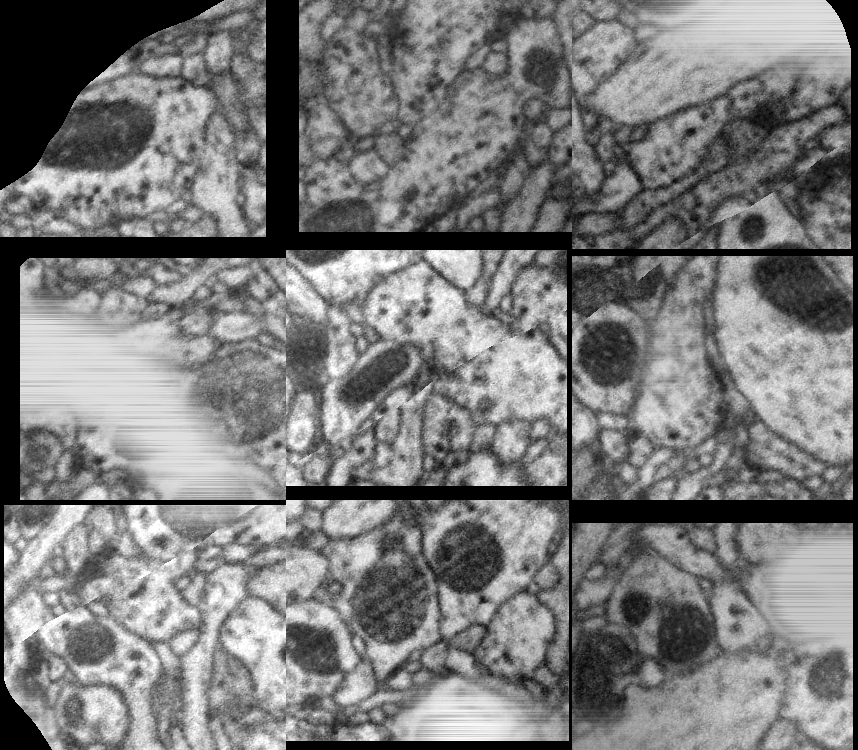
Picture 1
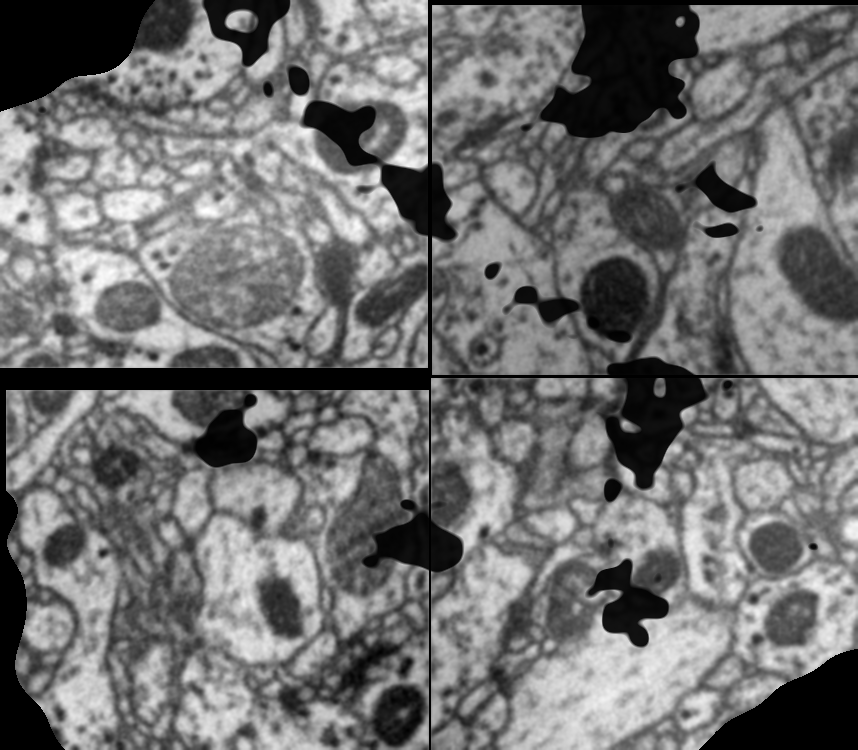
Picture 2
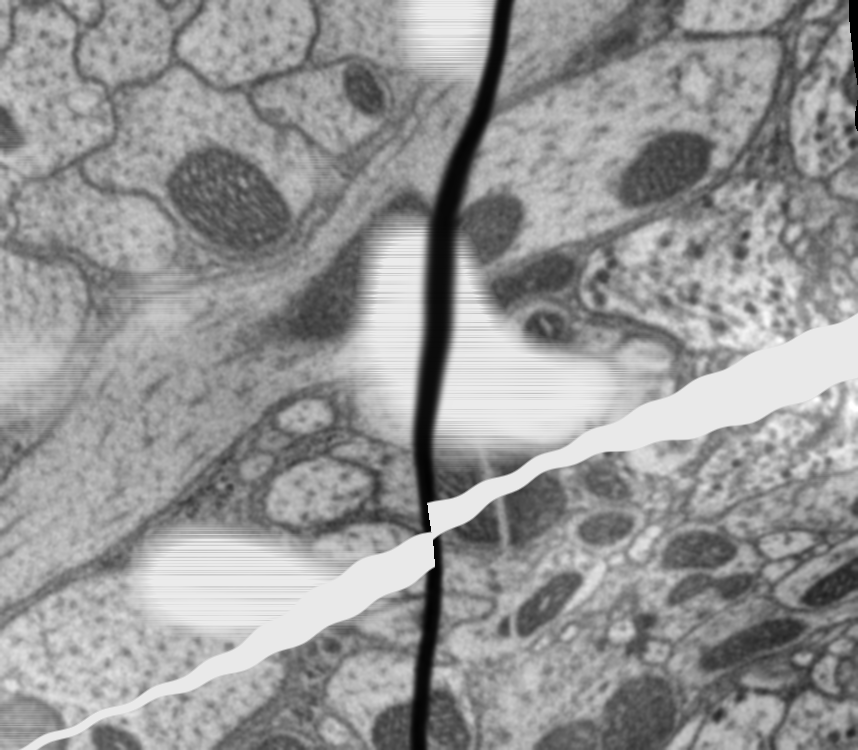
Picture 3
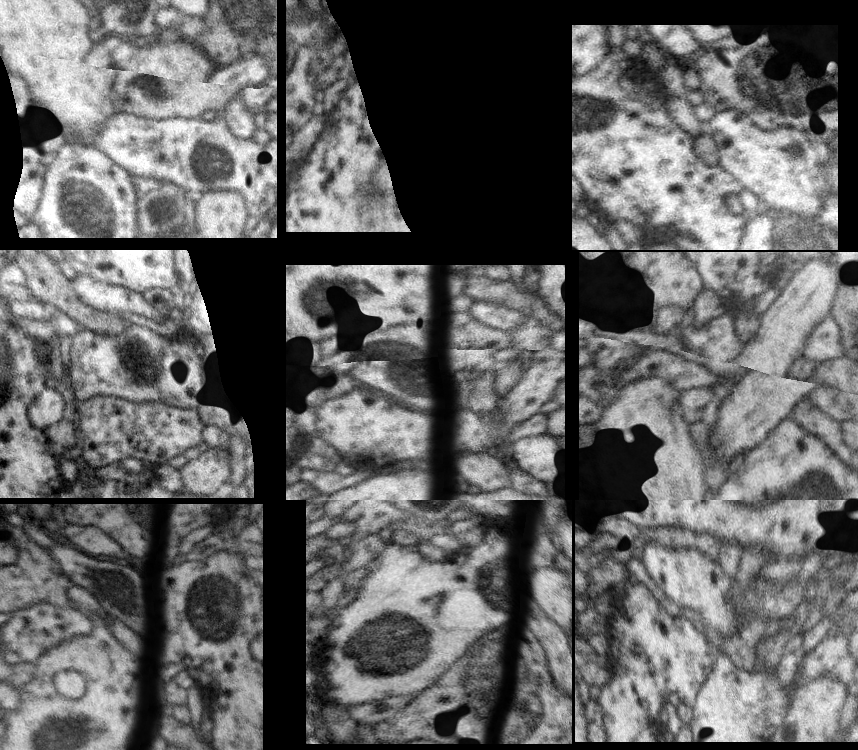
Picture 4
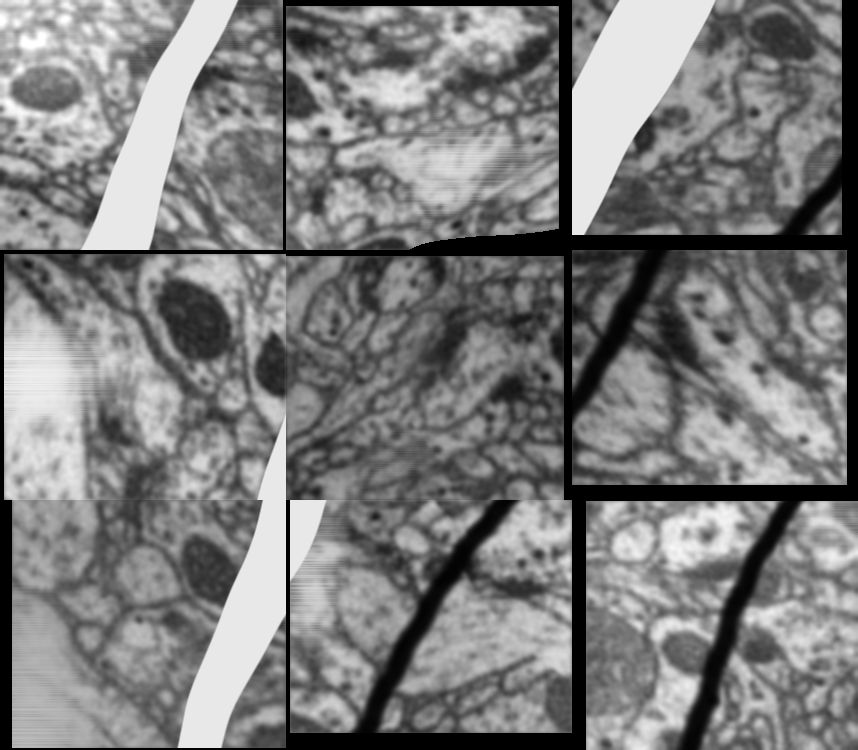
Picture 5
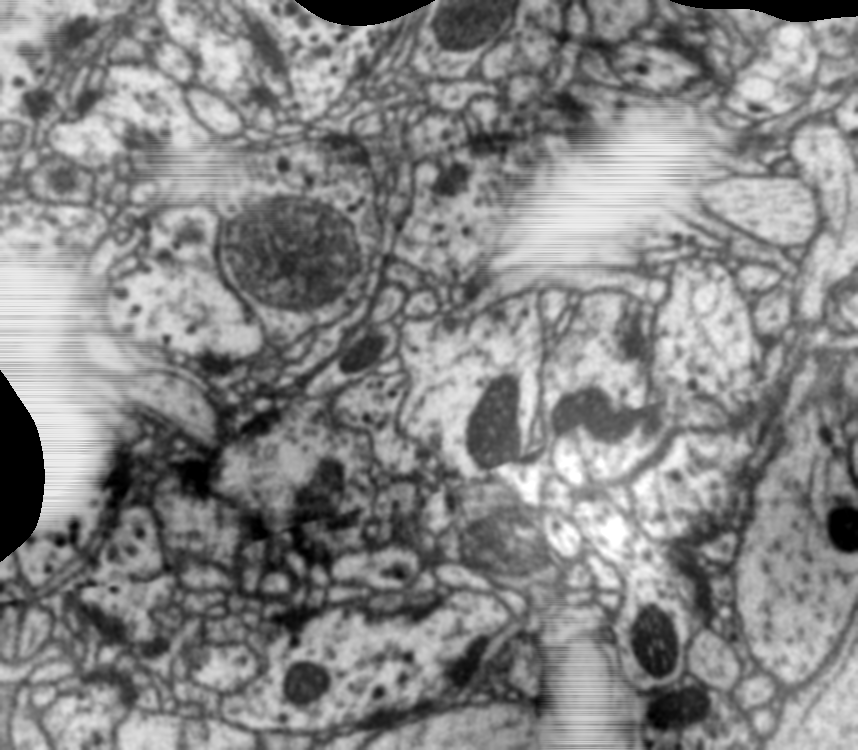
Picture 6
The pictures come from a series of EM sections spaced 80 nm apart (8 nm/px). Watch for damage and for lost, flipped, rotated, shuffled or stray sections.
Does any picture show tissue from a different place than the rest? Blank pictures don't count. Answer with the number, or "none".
3

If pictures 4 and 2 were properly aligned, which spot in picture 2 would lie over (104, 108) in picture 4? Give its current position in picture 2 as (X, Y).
(686, 622)

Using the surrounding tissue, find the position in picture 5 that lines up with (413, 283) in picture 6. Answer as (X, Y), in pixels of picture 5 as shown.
(105, 170)

